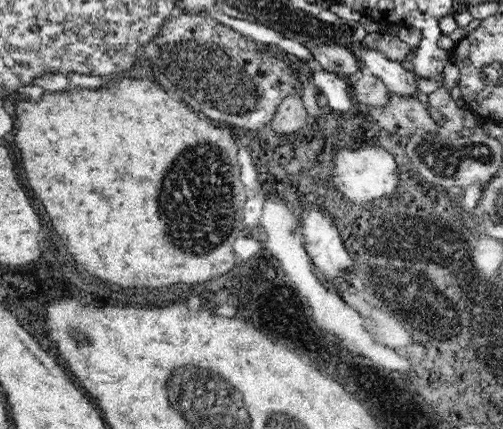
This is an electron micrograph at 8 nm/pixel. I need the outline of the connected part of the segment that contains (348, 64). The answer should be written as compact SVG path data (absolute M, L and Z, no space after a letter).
M308 42L305 46L308 47L308 50L311 50L313 58L328 72L336 73L344 78L350 77L350 74L357 74L358 76L364 74L359 60L344 46L313 42Z

